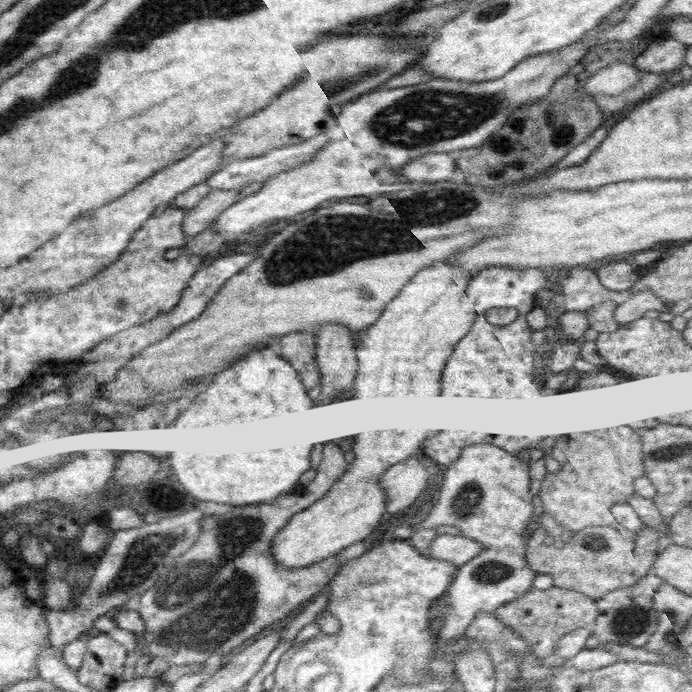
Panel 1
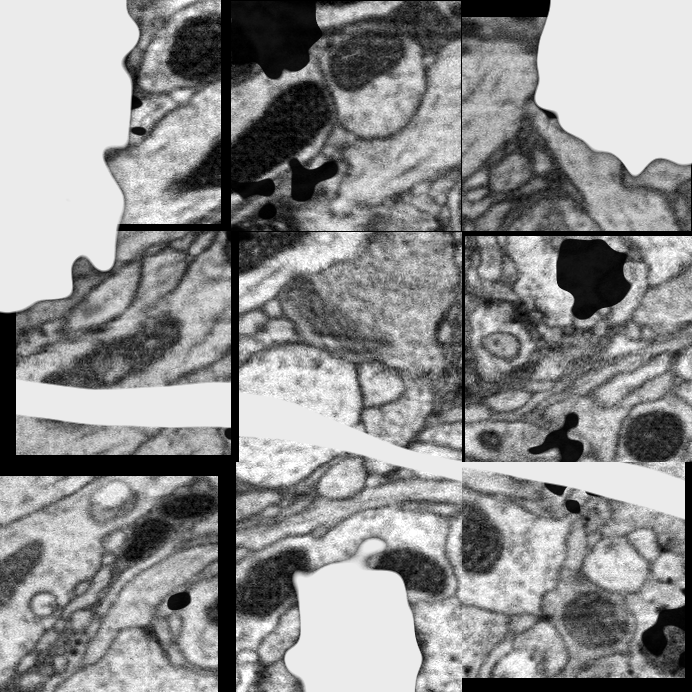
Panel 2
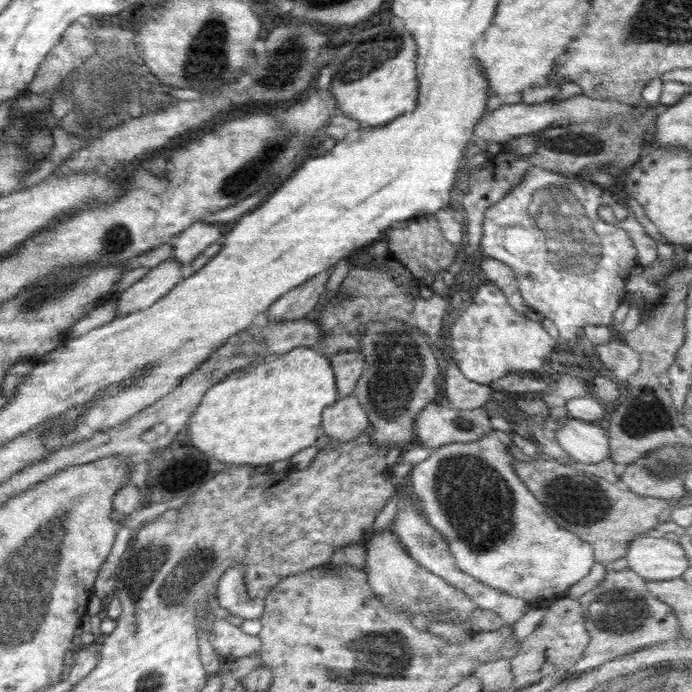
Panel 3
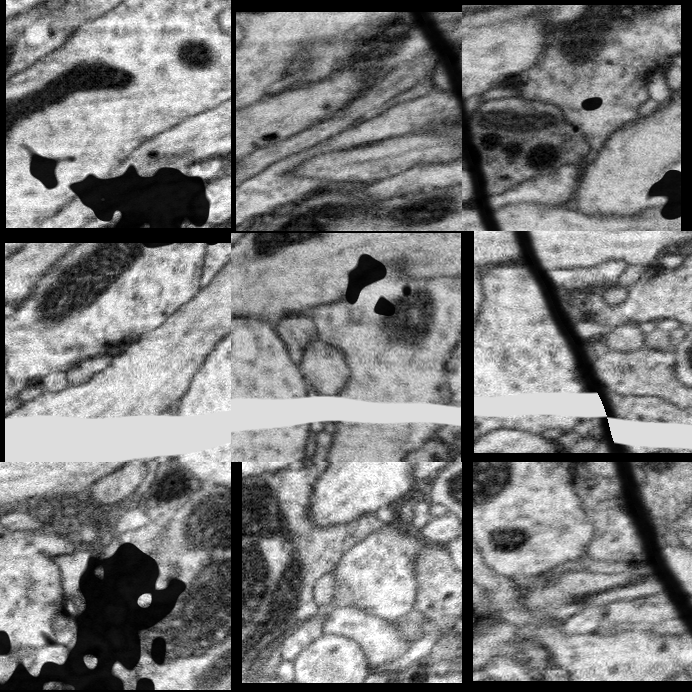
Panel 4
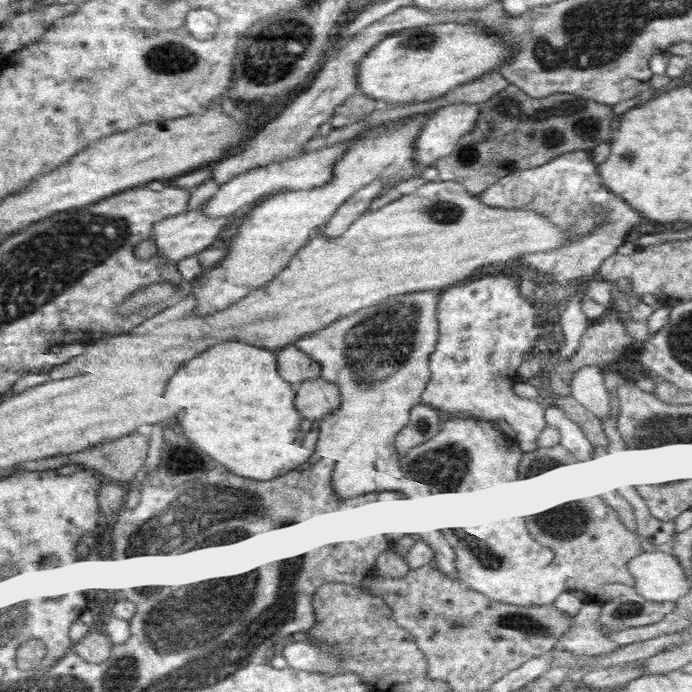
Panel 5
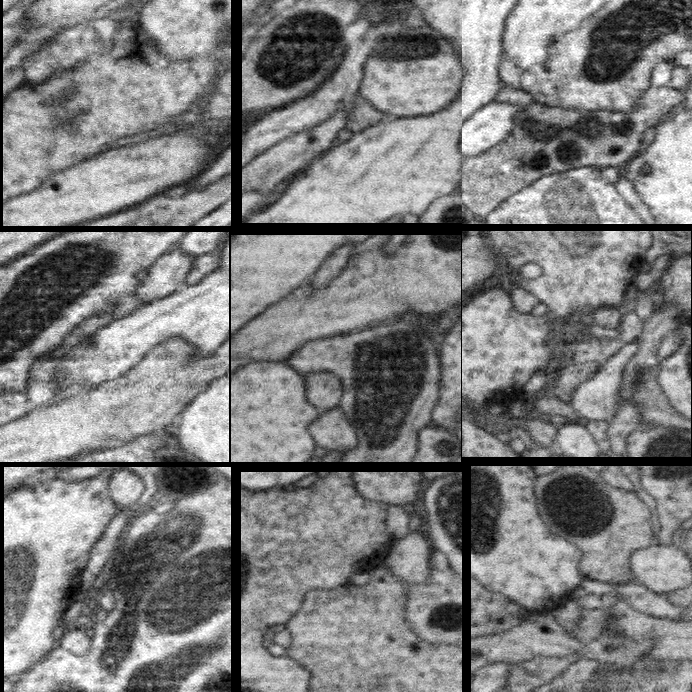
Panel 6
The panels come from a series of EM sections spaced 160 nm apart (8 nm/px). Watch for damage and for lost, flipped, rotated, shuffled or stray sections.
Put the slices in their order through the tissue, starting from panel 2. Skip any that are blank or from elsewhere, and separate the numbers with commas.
2, 3, 6, 5, 4, 1

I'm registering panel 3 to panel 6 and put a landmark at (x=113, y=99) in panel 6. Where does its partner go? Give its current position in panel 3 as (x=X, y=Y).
(x=104, y=100)

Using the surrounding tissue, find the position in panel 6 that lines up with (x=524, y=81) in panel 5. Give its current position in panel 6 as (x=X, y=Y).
(x=537, y=92)

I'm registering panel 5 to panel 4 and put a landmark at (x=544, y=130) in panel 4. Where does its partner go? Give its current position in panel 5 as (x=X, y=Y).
(x=561, y=113)

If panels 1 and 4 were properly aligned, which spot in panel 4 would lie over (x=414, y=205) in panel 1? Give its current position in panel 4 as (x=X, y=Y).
(x=433, y=200)

